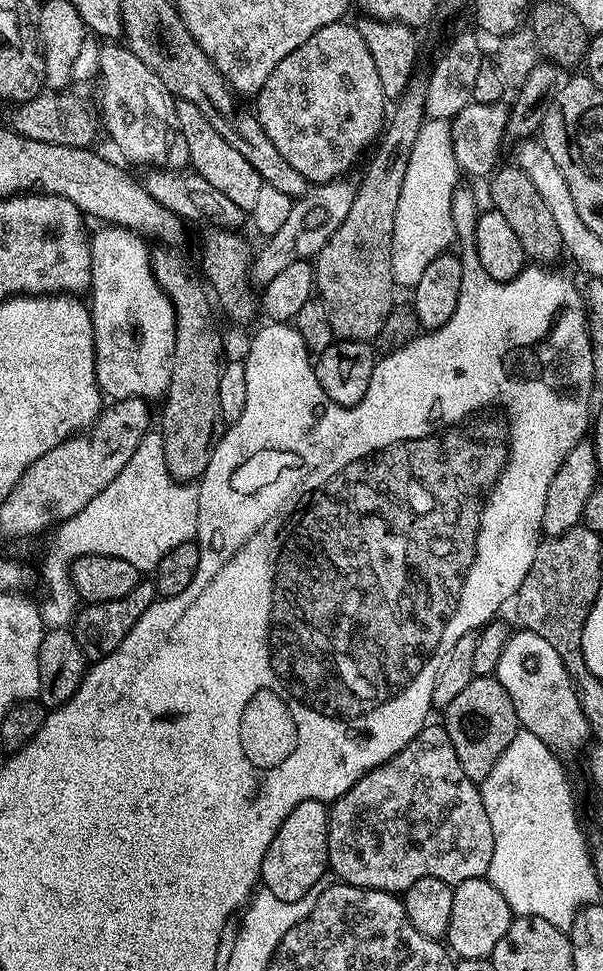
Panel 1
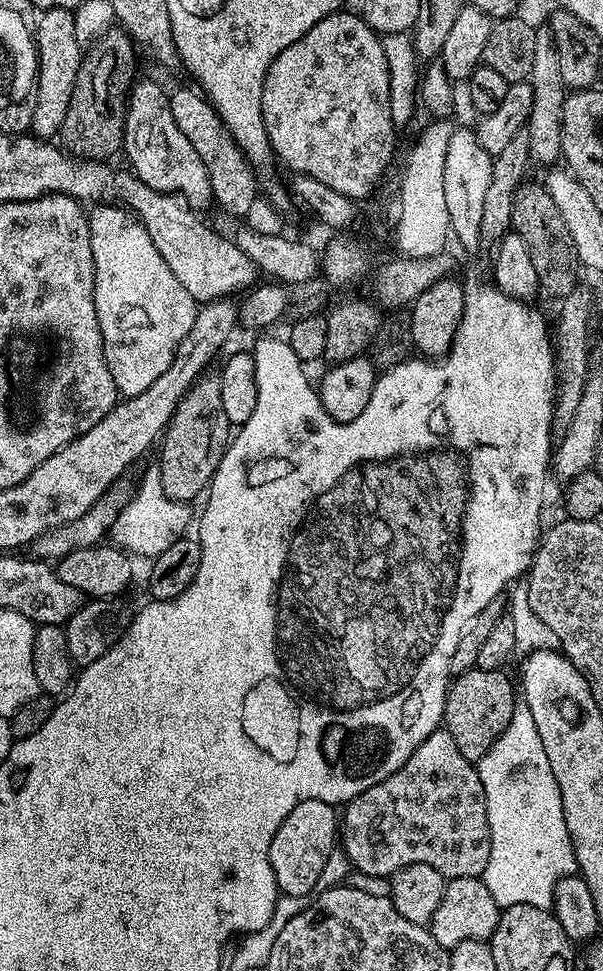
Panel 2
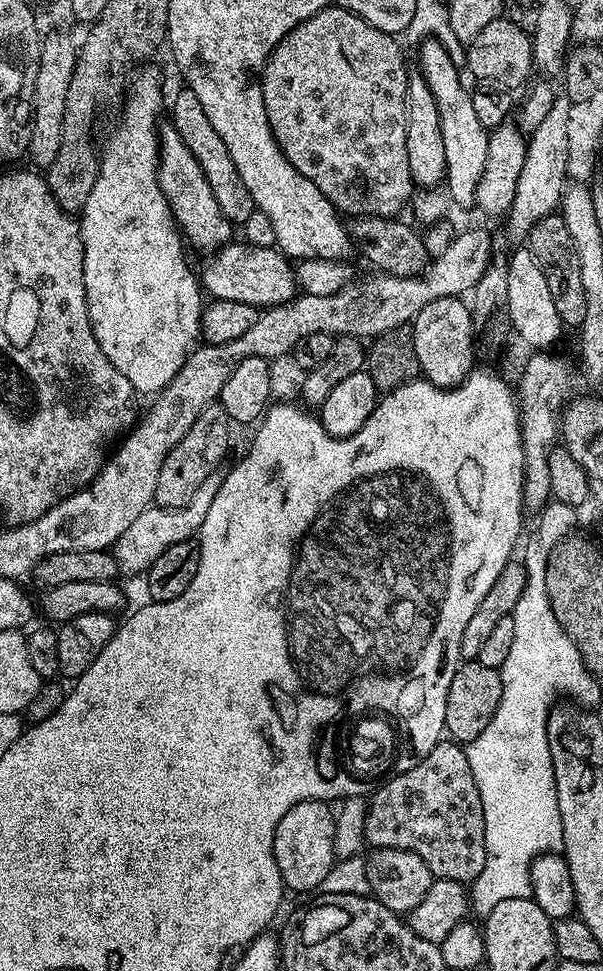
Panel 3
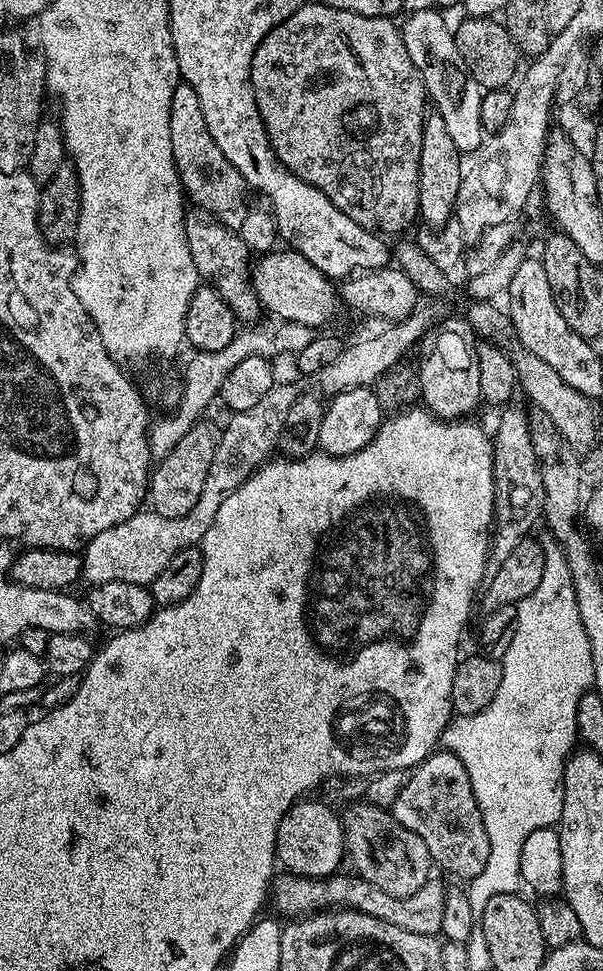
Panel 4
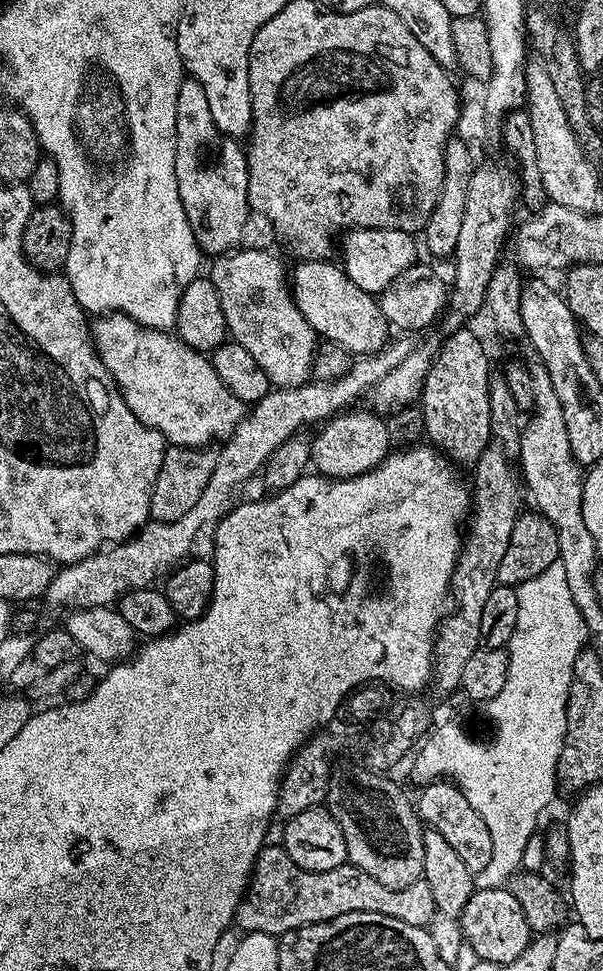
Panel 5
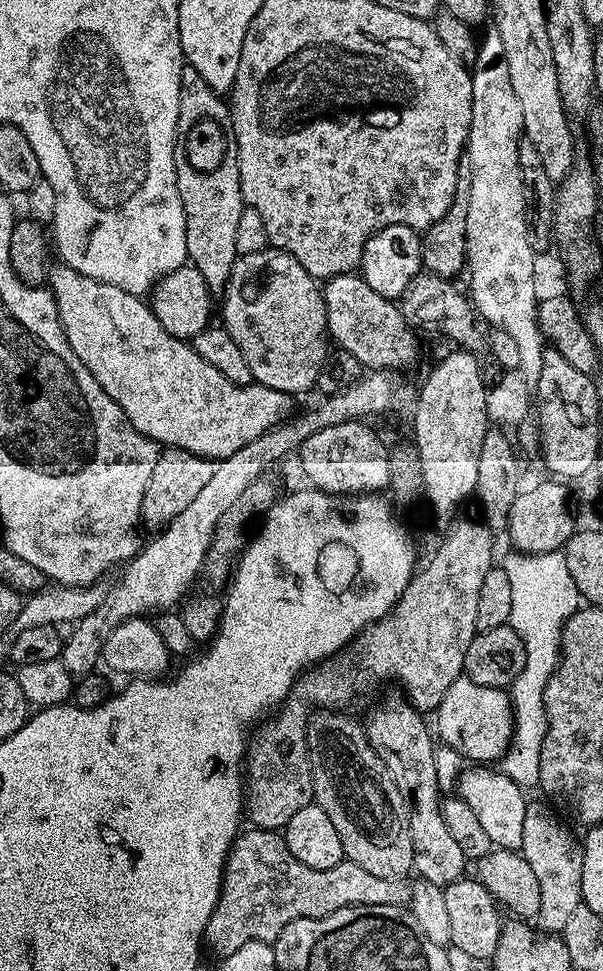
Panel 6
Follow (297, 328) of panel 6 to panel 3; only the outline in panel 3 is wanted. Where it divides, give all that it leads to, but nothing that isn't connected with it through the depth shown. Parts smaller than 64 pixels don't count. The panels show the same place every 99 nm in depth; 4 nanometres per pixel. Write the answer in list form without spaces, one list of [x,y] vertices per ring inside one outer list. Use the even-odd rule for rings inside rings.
[[[171,122],[159,125],[160,133],[160,165],[158,166],[158,182],[162,192],[166,194],[166,202],[170,206],[176,226],[183,239],[192,244],[203,254],[211,254],[224,247],[233,239],[234,225],[222,214],[222,206],[218,206],[218,198],[214,198],[214,190],[210,190],[210,182],[206,182],[206,174],[202,174],[202,166],[198,166],[198,158],[190,154],[190,148],[178,134]]]

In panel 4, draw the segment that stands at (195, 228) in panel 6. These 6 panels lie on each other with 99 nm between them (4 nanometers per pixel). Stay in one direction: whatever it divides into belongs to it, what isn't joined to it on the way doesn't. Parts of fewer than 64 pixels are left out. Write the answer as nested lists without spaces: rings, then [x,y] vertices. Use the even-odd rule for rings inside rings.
[[[180,83],[170,101],[170,146],[174,154],[176,172],[180,175],[181,189],[199,211],[217,220],[222,226],[239,230],[250,210],[249,189],[242,174],[230,166],[230,158],[218,150],[210,130],[206,130],[206,118],[202,118],[202,102],[189,84]]]

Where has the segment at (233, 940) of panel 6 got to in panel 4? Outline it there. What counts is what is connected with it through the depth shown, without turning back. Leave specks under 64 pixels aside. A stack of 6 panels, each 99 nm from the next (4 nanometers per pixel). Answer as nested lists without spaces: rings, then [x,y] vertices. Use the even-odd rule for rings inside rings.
[[[291,874],[277,875],[270,889],[270,908],[281,912],[276,913],[281,917],[288,916],[284,918],[303,918],[325,910],[355,910],[362,914],[370,914],[374,918],[382,918],[382,922],[390,922],[390,926],[410,930],[410,934],[422,934],[433,938],[440,936],[442,910],[446,907],[448,893],[448,888],[442,881],[429,878],[419,890],[414,890],[414,894],[395,896],[386,894],[386,890],[378,890],[374,882],[366,882],[361,876],[340,875],[325,876],[323,880]]]

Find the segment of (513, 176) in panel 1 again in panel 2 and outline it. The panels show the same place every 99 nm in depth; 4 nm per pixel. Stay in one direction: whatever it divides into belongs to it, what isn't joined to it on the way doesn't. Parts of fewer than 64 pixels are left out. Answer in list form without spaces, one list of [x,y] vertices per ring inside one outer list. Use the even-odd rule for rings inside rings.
[[[525,182],[514,194],[512,202],[512,226],[511,231],[526,242],[526,251],[530,253],[530,259],[534,261],[534,270],[538,273],[538,282],[541,289],[555,298],[569,296],[578,286],[576,280],[576,268],[578,261],[576,251],[572,245],[570,234],[562,222],[562,214],[558,206],[554,206],[554,198],[544,189],[543,183]]]

